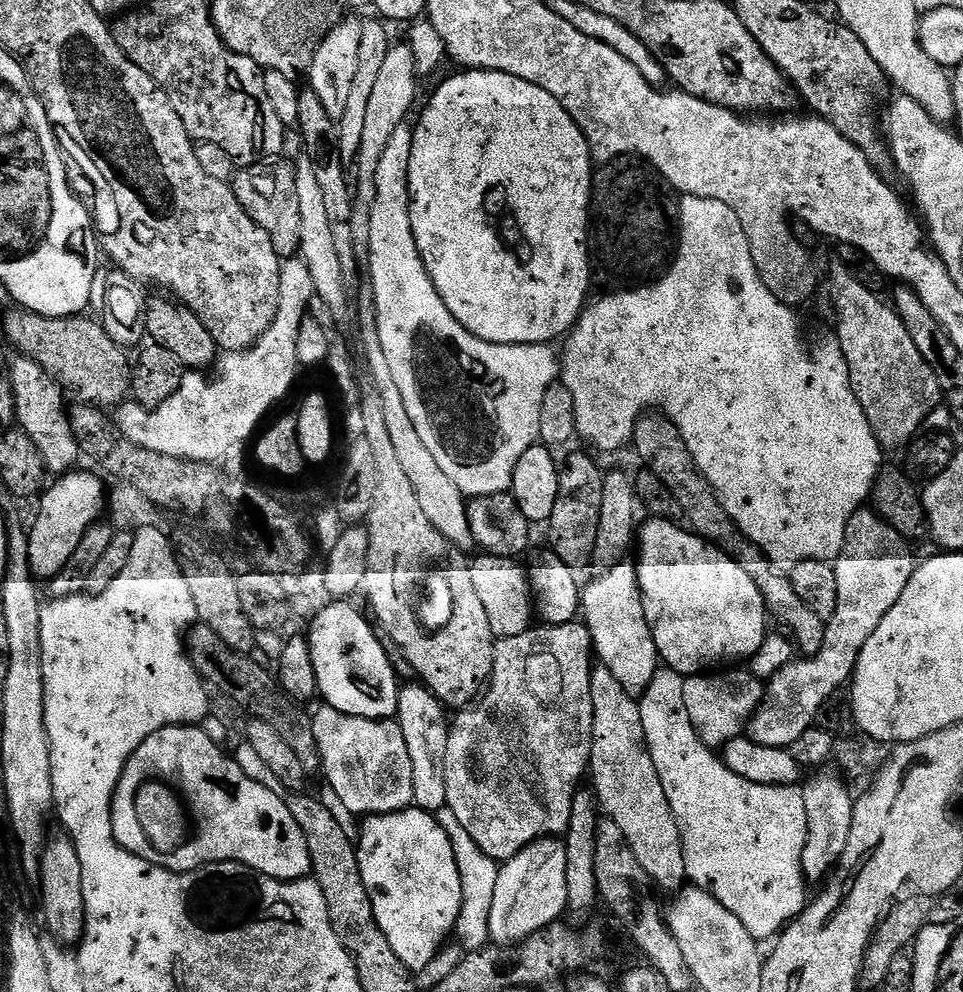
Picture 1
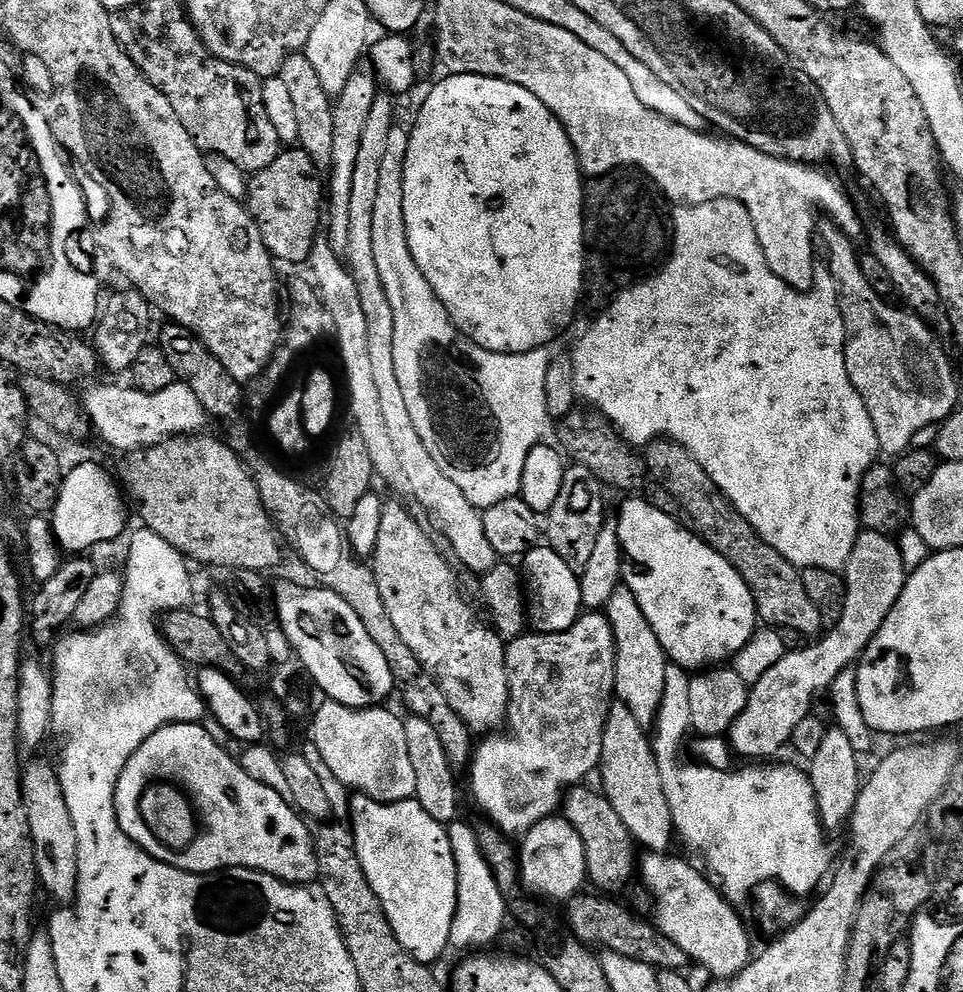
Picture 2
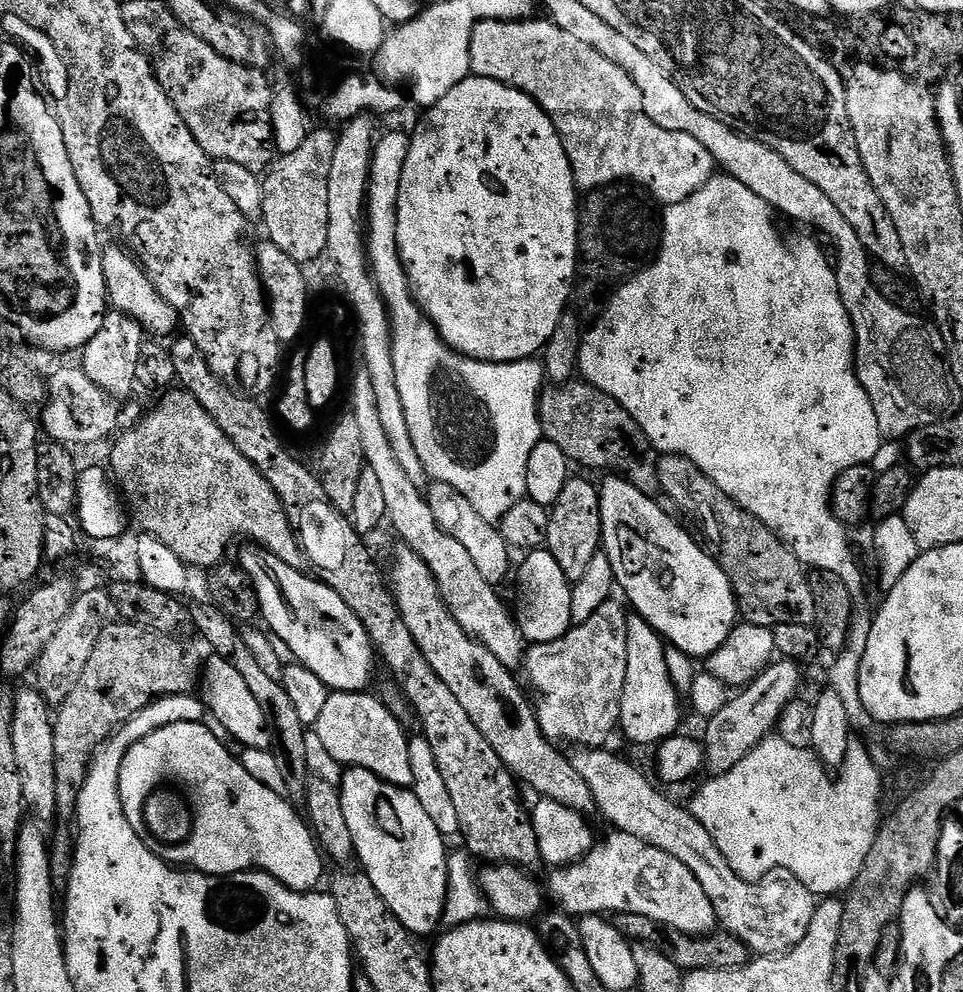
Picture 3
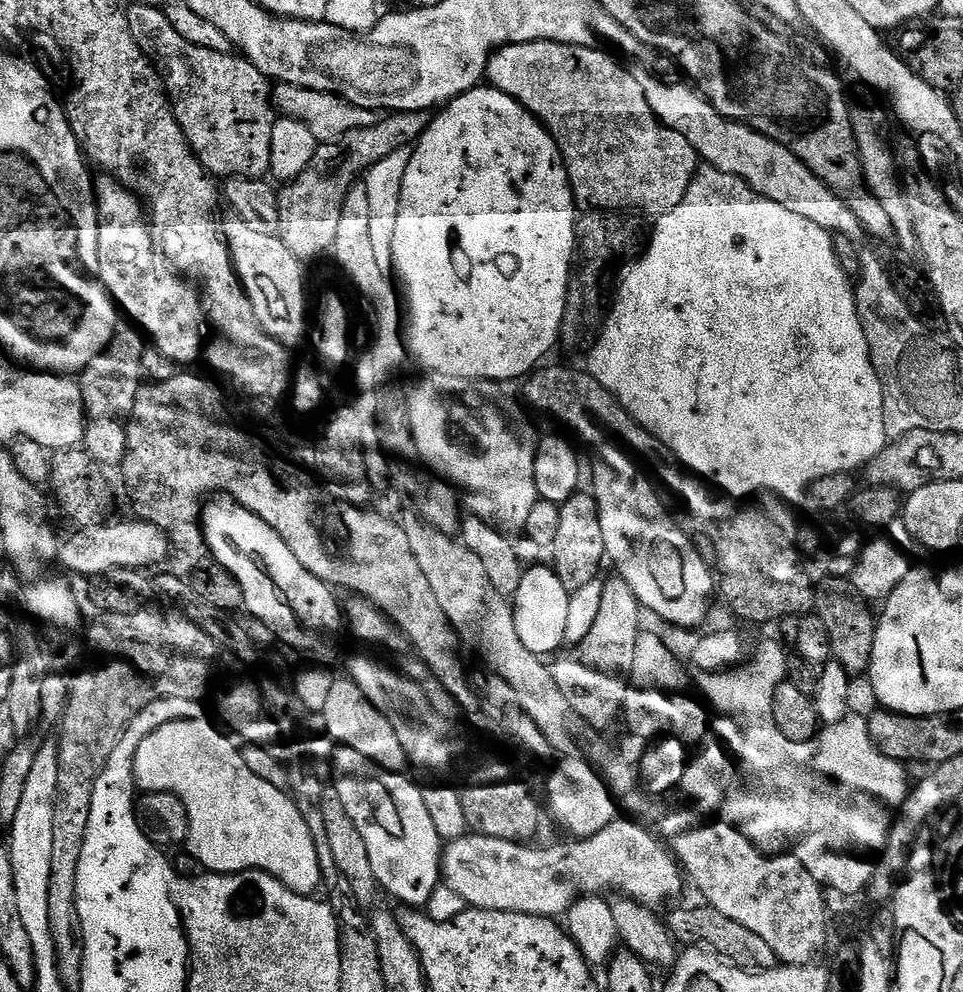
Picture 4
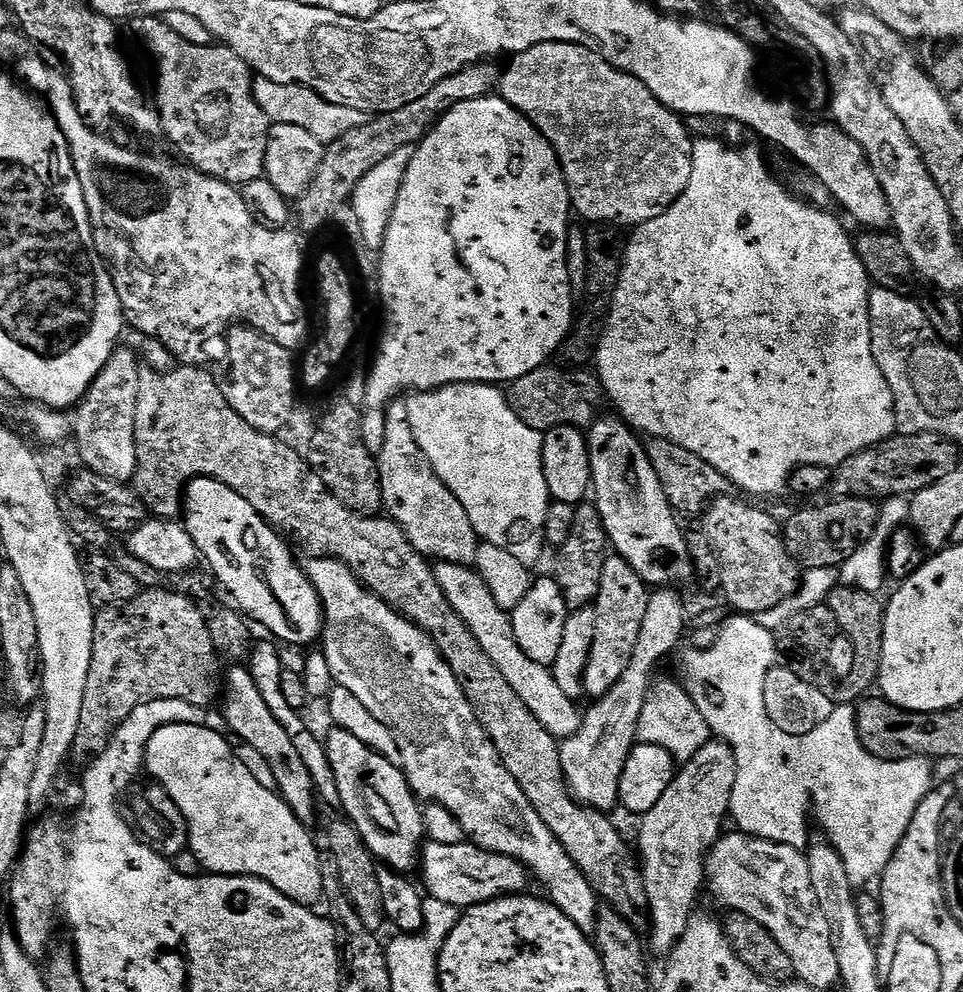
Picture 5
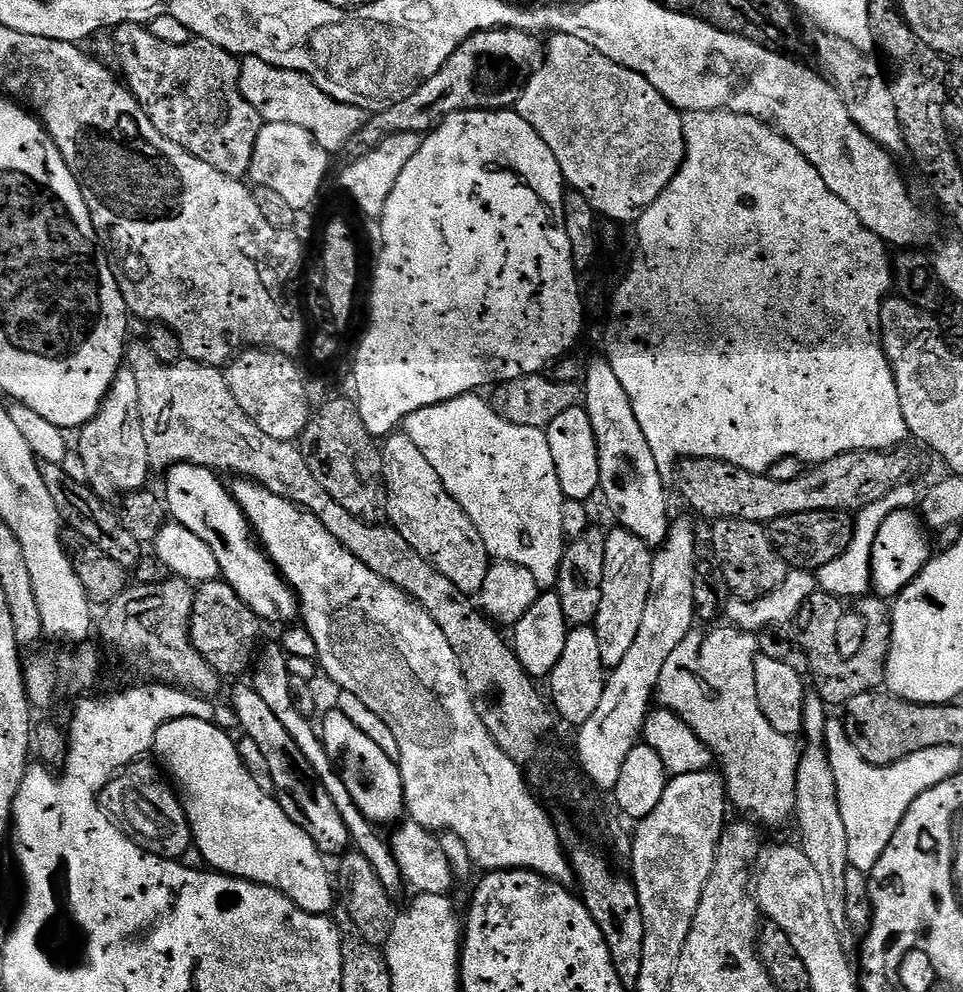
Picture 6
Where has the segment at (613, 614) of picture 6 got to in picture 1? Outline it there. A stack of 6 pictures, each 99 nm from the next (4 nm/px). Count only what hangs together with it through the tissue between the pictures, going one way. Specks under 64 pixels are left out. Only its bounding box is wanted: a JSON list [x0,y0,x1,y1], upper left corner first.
[446,622,594,862]

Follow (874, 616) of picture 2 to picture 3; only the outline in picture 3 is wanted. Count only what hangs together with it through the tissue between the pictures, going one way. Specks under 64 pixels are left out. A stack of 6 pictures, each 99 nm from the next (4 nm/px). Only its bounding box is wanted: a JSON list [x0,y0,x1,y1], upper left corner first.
[702,658,800,774]

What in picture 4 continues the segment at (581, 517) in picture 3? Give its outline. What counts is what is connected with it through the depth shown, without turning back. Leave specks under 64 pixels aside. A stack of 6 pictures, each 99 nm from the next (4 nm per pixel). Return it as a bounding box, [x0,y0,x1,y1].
[550,490,605,594]

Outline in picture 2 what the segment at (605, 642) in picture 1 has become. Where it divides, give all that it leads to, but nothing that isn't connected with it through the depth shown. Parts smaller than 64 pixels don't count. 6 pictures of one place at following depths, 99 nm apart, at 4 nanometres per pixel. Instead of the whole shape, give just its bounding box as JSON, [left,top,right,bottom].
[606,586,670,729]

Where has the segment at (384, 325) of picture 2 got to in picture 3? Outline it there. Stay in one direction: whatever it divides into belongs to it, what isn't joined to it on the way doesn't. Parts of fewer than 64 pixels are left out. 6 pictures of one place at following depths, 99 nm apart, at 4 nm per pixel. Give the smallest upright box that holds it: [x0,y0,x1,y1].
[426,482,514,586]

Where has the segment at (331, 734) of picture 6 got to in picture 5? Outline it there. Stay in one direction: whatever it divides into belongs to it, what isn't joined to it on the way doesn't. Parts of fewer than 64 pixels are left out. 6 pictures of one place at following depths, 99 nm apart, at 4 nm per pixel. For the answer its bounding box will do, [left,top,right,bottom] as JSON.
[326,732,426,873]

